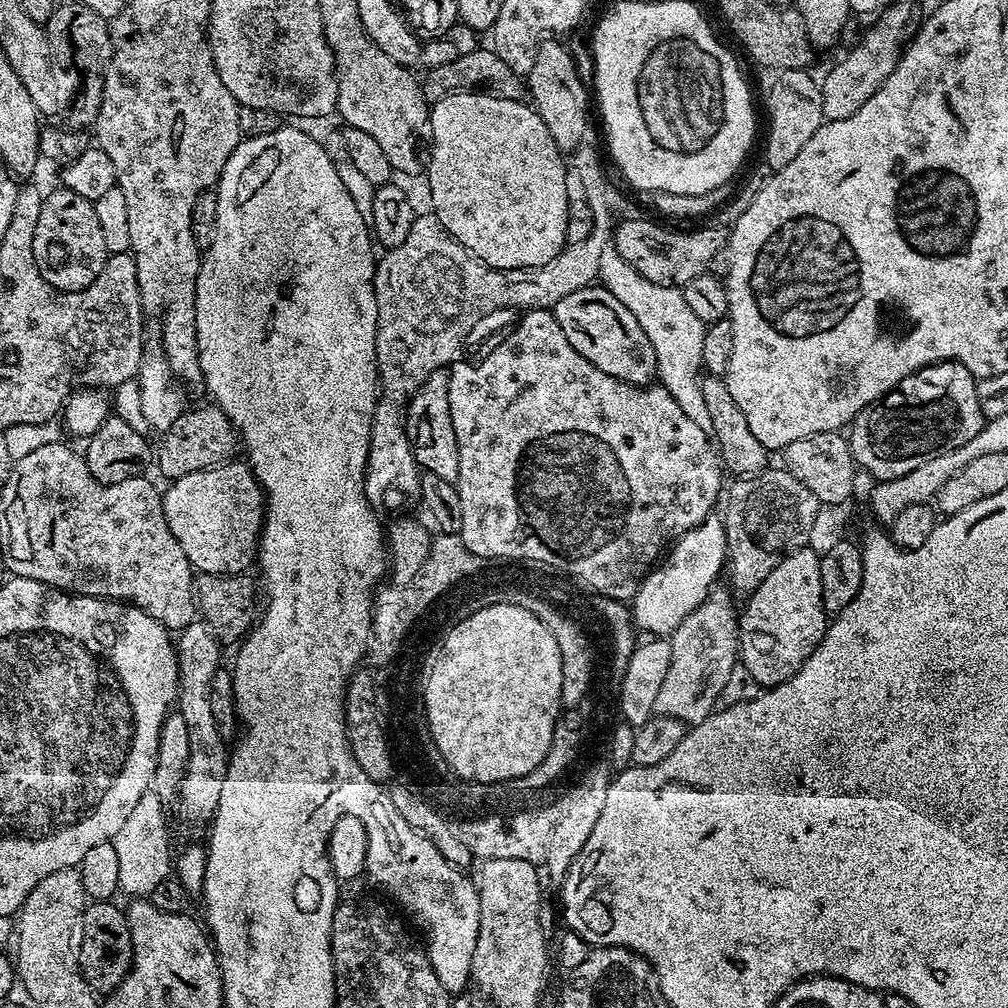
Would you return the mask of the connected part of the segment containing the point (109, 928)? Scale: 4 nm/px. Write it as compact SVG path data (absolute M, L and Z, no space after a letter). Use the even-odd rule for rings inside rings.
M107 900L89 903L82 918L80 947L80 973L84 975L84 981L97 994L111 994L128 977L131 968L132 939L125 909Z

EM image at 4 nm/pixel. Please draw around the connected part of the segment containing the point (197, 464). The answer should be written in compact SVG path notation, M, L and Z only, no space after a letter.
M207 402L201 408L186 410L170 426L170 430L159 433L160 445L155 445L154 452L158 454L158 466L167 477L174 481L185 477L196 470L212 468L214 465L227 463L238 452L238 433L230 422L230 418L215 403Z

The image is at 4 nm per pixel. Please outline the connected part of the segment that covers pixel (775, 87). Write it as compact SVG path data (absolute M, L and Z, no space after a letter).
M802 68L783 69L768 92L768 141L764 144L764 160L769 169L790 166L790 161L802 151L802 146L810 142L814 130L825 121L820 84L810 73Z

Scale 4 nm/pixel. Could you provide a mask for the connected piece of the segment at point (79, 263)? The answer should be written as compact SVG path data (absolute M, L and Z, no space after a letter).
M57 188L57 192L49 191L45 195L38 214L38 226L34 226L34 262L38 266L38 274L42 274L42 278L46 278L46 282L50 282L50 286L54 286L59 292L80 292L86 286L90 286L94 278L98 278L110 254L102 238L95 203L82 198L82 194L74 194L74 190L69 188Z

